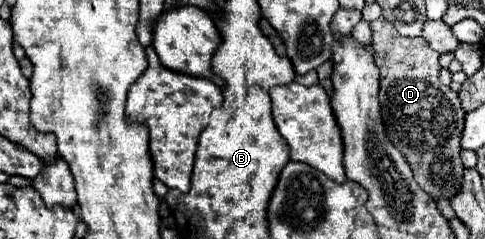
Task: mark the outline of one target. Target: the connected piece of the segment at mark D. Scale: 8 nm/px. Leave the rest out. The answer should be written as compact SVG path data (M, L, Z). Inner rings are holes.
M386 18L370 22L374 62L380 70L380 114L390 142L404 154L416 182L434 200L452 198L462 188L464 164L460 160L460 138L464 108L456 92L438 80L438 52L424 38L398 36ZM434 164L434 180L432 180Z

